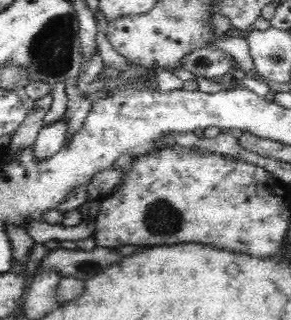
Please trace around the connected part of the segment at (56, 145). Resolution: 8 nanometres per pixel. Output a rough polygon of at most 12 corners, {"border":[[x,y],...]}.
{"border":[[65,114],[42,127],[34,144],[36,161],[52,159],[66,144]]}

